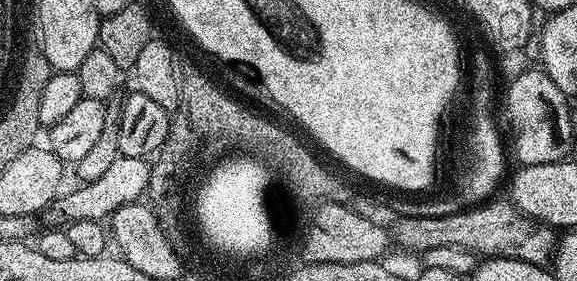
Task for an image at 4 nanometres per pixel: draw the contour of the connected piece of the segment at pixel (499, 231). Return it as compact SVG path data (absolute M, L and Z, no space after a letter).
M487 201L479 206L456 209L456 212L436 216L403 216L397 218L394 227L394 243L408 251L423 253L439 249L441 245L454 245L482 257L521 259L527 263L547 264L553 258L558 235L546 223L537 223L524 215L510 201Z

